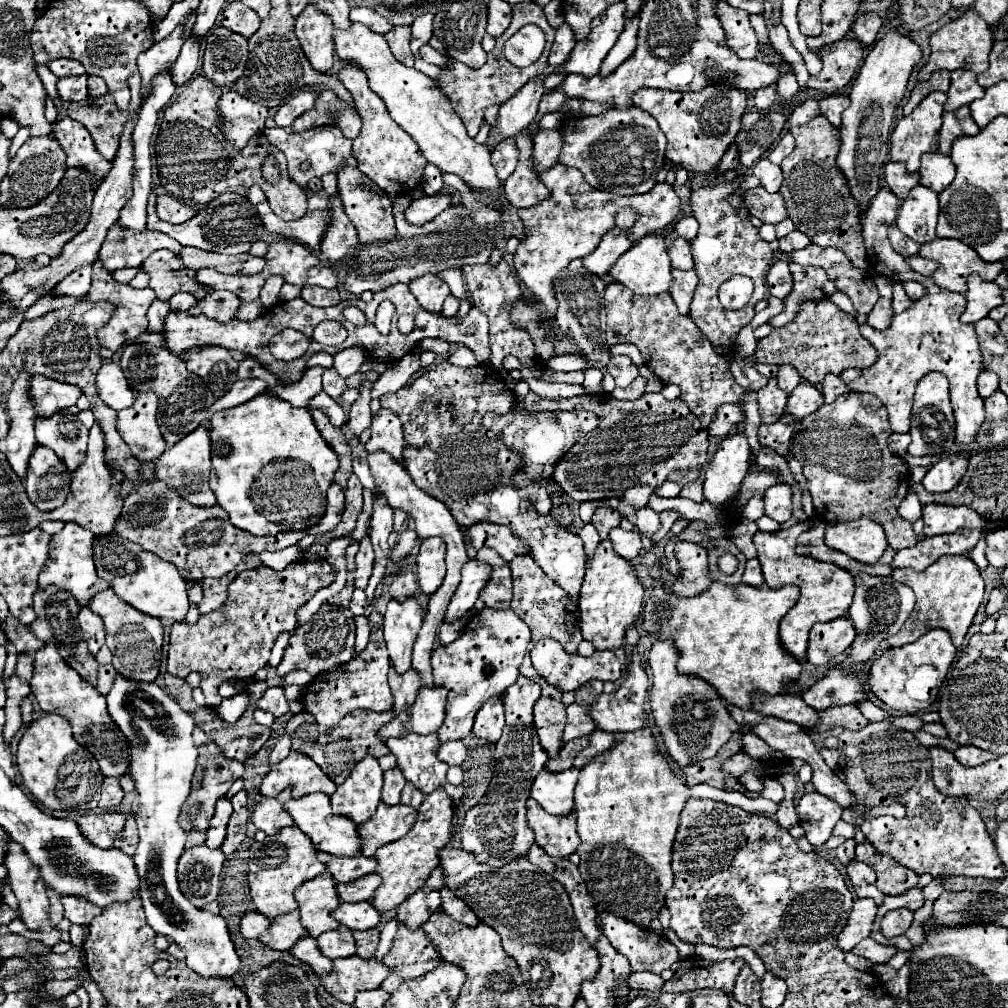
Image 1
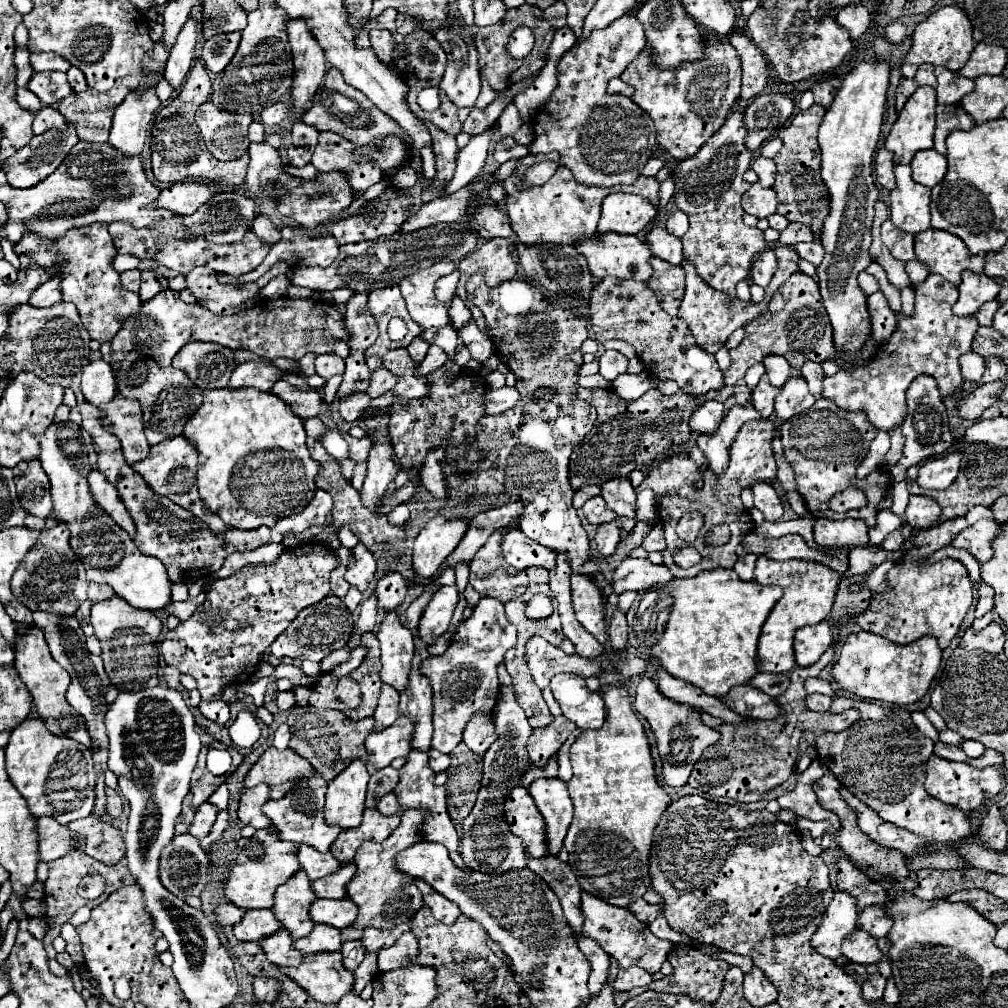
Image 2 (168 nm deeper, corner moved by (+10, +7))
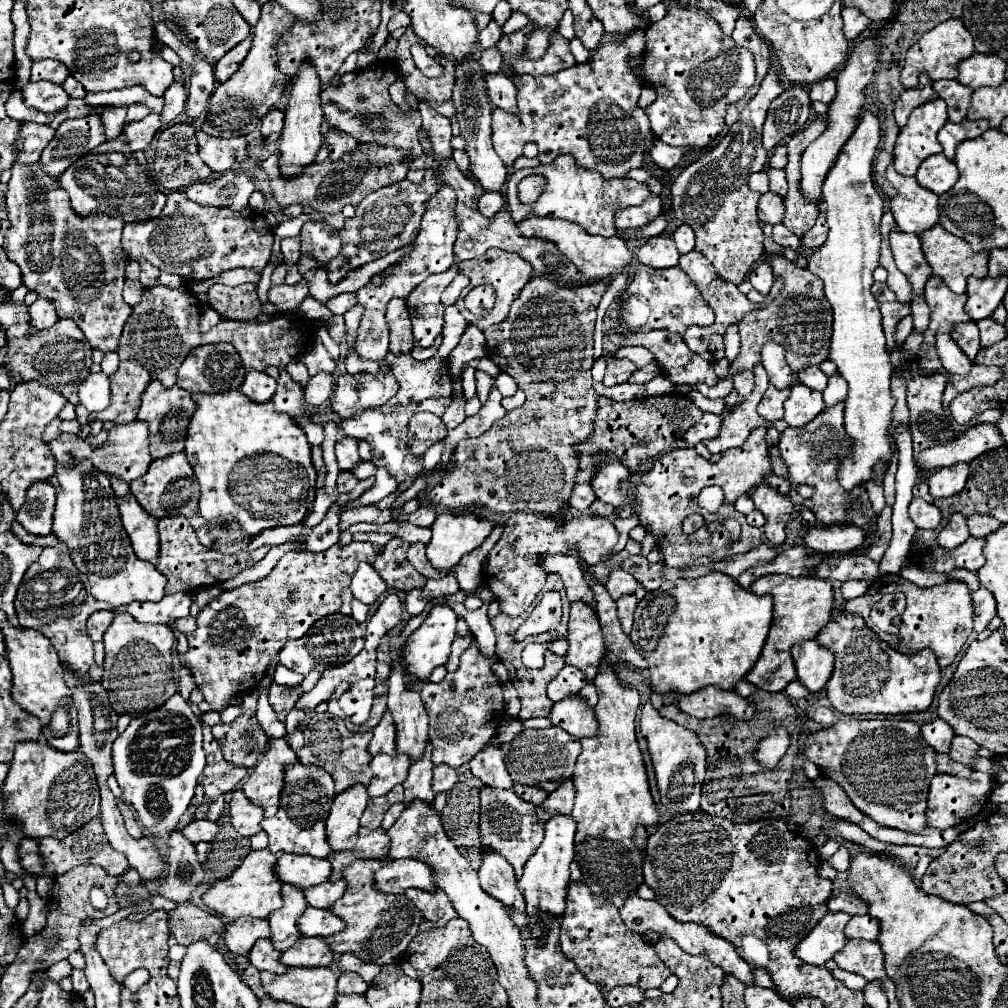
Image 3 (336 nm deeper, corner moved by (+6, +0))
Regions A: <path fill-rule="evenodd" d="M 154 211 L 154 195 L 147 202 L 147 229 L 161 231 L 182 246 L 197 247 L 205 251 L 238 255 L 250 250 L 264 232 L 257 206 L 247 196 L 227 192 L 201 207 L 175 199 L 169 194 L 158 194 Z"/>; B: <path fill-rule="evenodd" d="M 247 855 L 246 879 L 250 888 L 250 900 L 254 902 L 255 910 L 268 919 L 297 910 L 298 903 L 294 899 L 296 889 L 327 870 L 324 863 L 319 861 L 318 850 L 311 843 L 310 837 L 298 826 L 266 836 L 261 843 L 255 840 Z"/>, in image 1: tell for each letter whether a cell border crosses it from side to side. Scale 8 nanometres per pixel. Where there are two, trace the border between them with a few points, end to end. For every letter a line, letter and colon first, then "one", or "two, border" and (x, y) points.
A: two, border (198, 207), (188, 220), (173, 224), (162, 220), (155, 213), (156, 211)
B: one

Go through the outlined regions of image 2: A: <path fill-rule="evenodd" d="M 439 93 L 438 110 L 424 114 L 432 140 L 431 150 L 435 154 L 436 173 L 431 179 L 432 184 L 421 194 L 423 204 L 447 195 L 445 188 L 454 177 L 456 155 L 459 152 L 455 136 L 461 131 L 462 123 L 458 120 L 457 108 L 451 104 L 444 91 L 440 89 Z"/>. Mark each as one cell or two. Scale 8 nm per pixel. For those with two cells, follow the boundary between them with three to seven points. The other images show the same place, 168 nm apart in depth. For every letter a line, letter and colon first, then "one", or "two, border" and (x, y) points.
A: two, border (426, 121), (430, 120), (454, 136)

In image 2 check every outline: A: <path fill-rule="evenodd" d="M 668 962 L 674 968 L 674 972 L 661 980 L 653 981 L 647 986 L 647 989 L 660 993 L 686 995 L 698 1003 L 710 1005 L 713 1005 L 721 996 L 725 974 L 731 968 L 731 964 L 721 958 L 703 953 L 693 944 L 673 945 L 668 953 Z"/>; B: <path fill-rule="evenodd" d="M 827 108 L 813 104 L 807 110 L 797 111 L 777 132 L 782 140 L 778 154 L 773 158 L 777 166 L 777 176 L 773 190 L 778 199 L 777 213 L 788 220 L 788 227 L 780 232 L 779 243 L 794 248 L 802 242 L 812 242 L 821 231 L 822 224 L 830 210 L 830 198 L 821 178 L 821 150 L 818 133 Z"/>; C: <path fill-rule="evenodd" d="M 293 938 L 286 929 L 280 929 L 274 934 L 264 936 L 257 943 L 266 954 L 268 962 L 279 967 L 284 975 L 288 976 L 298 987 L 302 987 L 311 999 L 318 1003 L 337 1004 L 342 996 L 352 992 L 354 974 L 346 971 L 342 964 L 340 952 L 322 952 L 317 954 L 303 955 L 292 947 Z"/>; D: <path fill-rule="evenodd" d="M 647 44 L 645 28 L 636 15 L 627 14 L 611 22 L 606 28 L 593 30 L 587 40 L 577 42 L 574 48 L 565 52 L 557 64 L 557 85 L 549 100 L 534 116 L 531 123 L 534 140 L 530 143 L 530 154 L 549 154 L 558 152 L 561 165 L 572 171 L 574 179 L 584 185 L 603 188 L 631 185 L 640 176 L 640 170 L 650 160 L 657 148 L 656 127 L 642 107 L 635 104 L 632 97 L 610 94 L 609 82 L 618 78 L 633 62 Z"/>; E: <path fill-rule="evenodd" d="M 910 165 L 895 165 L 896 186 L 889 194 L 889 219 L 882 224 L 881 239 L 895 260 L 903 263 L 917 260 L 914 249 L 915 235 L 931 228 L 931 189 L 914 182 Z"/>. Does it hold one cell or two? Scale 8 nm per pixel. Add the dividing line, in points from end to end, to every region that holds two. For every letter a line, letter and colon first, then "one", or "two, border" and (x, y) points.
A: one
B: two, border (789, 223), (792, 221), (805, 223), (817, 236)
C: two, border (303, 955), (301, 962), (296, 966), (279, 967)
D: one
E: two, border (889, 218), (897, 227), (914, 235)

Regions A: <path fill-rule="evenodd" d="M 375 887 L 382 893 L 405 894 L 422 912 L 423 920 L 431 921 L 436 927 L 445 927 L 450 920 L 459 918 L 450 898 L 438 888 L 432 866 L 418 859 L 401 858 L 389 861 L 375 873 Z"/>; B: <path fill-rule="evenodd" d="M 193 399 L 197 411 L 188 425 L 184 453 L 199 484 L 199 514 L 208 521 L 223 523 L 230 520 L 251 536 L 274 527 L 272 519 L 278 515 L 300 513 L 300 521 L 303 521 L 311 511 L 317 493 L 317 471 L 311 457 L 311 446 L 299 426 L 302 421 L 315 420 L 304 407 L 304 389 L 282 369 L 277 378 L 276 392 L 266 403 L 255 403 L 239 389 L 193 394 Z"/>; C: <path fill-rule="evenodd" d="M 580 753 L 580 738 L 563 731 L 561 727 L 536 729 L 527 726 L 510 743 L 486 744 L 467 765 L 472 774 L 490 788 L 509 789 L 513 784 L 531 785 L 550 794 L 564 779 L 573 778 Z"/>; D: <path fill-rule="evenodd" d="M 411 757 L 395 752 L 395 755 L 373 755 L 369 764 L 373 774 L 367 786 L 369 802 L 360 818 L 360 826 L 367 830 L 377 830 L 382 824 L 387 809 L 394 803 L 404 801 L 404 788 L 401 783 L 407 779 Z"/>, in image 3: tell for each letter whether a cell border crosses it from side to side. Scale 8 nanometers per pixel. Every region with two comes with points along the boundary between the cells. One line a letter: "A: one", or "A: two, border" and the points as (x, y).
A: two, border (438, 889), (428, 891), (411, 887), (405, 893)
B: two, border (271, 401), (273, 408), (277, 412), (286, 413), (298, 424)
C: two, border (501, 744), (503, 761), (513, 783)
D: two, border (400, 784), (395, 785), (383, 794), (369, 798)

